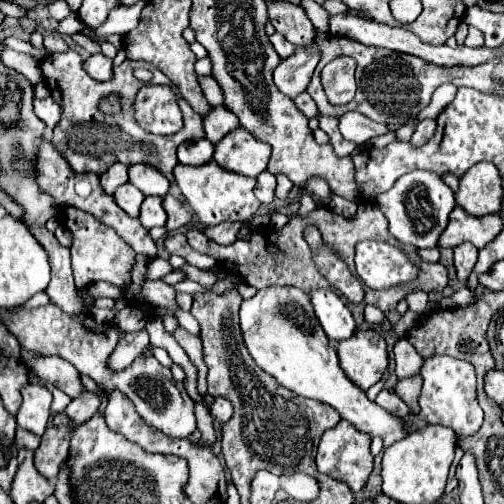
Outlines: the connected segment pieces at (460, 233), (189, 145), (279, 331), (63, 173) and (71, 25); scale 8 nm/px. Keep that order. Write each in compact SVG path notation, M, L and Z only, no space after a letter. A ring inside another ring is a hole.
M461 206L449 214L449 224L439 238L441 248L455 248L463 242L471 242L475 248L487 246L501 232L503 222L499 214L471 216Z
M207 138L185 142L181 144L181 148L177 148L179 162L189 166L203 166L205 162L211 160L211 156L213 156L213 144Z
M269 286L259 290L253 298L243 300L241 304L241 332L245 346L249 348L249 354L257 362L259 368L263 368L267 374L277 378L277 382L299 396L313 398L319 402L325 402L333 406L341 418L351 422L359 432L367 432L371 436L383 436L385 446L393 444L395 440L405 436L405 424L401 418L391 416L381 406L369 402L365 392L357 388L339 368L337 352L329 344L329 338L325 336L321 324L317 322L315 314L309 312L309 294L294 286ZM287 304L299 304L305 310L305 316L311 324L311 328L303 330L285 316L283 306Z
M45 138L39 146L39 154L37 154L37 182L41 184L41 188L49 194L53 194L55 202L61 206L75 206L83 212L93 214L99 222L103 222L105 226L113 228L137 254L145 254L147 258L155 258L157 256L157 248L155 242L147 236L147 230L139 224L137 218L129 218L125 216L125 212L121 212L113 200L113 196L105 196L101 192L99 186L99 178L89 174L73 174L71 168L67 166L67 162L63 160L63 156L53 148L53 144Z
M71 14L69 18L65 18L63 22L57 24L55 32L57 32L59 36L67 38L67 36L71 36L71 34L75 34L75 32L81 32L83 28L85 28L85 26L81 24L81 20L77 20L77 14Z

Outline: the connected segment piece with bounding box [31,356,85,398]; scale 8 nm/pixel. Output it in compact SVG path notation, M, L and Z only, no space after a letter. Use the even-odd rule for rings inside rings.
M41 356L31 362L33 372L47 382L47 386L61 388L69 398L77 398L85 392L81 376L73 364L55 356Z

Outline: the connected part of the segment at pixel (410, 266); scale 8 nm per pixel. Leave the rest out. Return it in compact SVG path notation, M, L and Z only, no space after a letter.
M365 240L355 249L357 276L373 290L385 290L417 276L417 266L395 246Z

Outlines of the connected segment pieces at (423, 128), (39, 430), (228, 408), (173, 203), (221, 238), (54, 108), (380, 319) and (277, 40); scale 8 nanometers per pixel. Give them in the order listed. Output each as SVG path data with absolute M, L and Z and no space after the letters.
M425 118L425 120L421 120L421 122L417 124L417 128L415 128L413 136L411 136L411 144L413 144L415 148L419 148L419 146L427 144L427 140L429 140L433 134L435 134L435 120Z
M29 384L23 388L23 404L17 412L17 424L37 436L41 436L49 422L49 406L51 406L51 392L45 386Z
M215 398L215 404L209 408L209 414L213 420L219 420L221 424L225 424L233 416L233 406L225 398Z
M171 192L163 196L163 208L165 208L165 212L167 212L167 224L165 224L165 228L167 228L169 232L179 230L179 228L183 228L185 224L189 224L189 220L193 220L191 210L189 210L187 206L183 206Z
M221 222L217 226L205 228L205 234L219 244L233 244L237 240L241 228L245 228L245 226L249 226L249 224L245 224L245 222Z
M47 96L47 98L43 98L43 100L39 100L39 98L35 98L33 100L33 106L35 106L35 114L49 126L49 128L55 128L55 124L57 124L57 120L59 120L59 104L51 98L51 96Z
M365 306L365 322L367 324L375 324L375 326L381 326L383 322L387 322L385 314L379 310L379 308L373 308L373 306Z
M275 32L273 36L269 36L269 40L271 40L271 44L273 44L275 52L277 52L283 60L295 54L295 46L293 46L293 44L289 44L281 34L277 34L277 32Z

